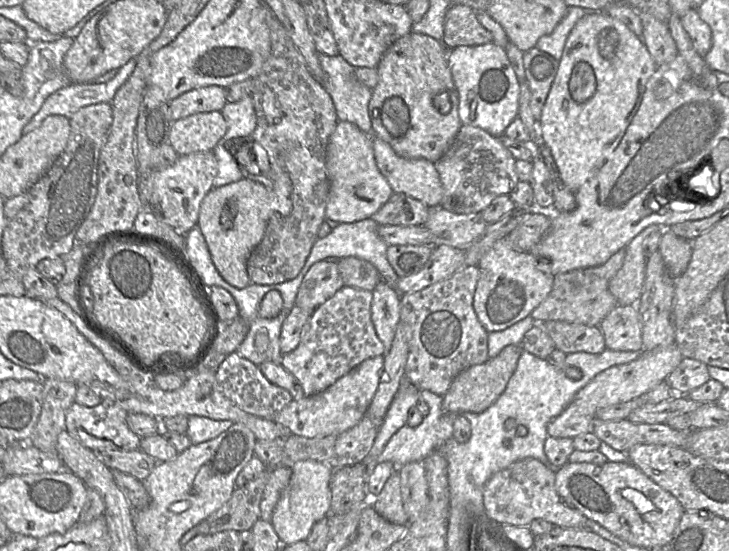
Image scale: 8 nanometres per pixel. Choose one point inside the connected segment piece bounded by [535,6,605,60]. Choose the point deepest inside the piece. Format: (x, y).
(553, 43)

